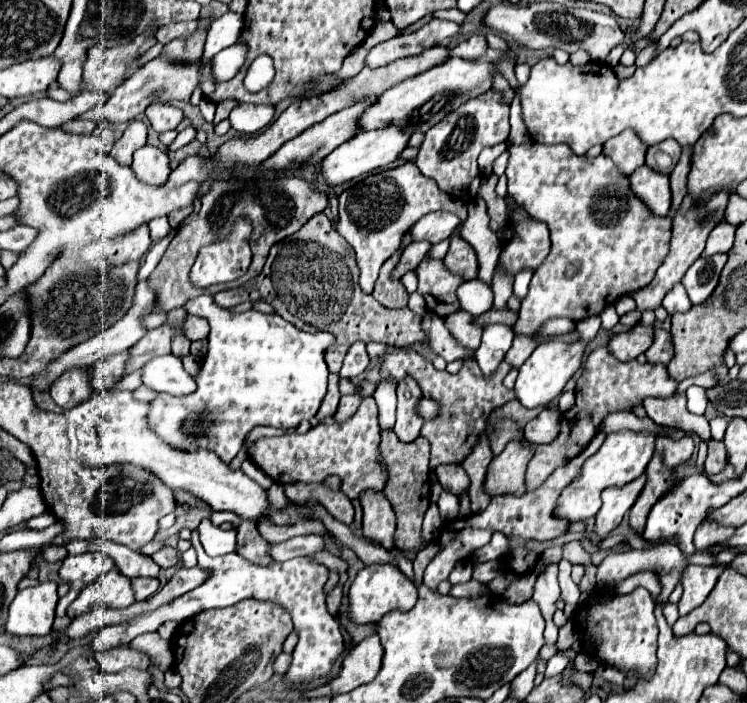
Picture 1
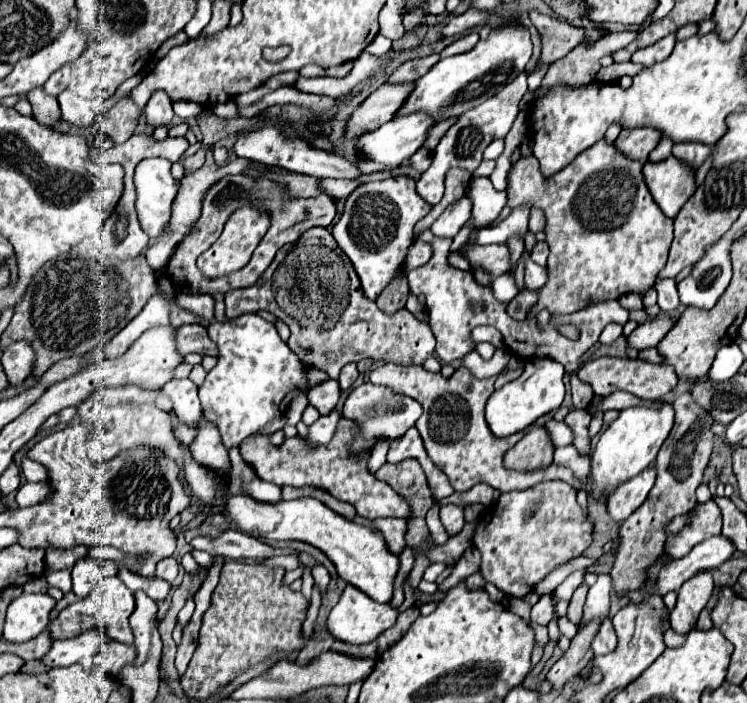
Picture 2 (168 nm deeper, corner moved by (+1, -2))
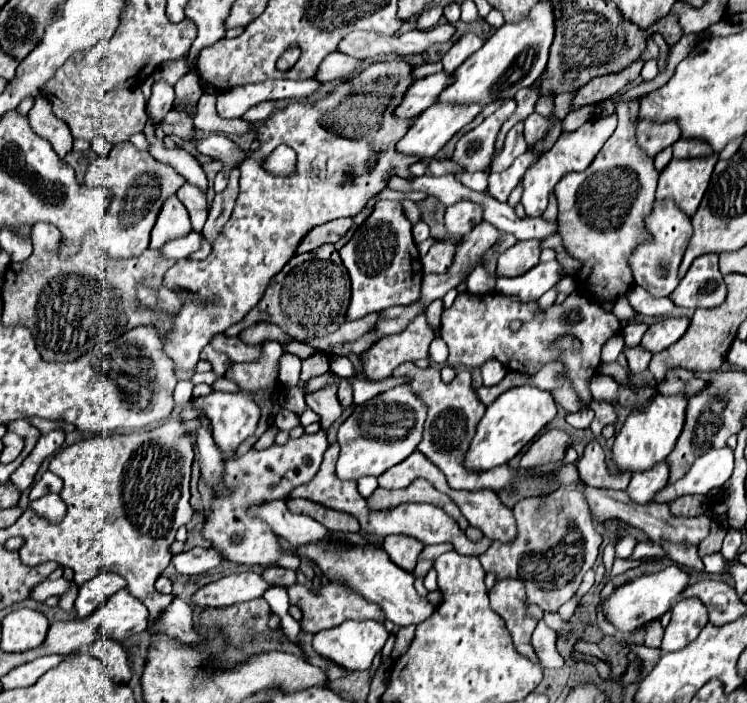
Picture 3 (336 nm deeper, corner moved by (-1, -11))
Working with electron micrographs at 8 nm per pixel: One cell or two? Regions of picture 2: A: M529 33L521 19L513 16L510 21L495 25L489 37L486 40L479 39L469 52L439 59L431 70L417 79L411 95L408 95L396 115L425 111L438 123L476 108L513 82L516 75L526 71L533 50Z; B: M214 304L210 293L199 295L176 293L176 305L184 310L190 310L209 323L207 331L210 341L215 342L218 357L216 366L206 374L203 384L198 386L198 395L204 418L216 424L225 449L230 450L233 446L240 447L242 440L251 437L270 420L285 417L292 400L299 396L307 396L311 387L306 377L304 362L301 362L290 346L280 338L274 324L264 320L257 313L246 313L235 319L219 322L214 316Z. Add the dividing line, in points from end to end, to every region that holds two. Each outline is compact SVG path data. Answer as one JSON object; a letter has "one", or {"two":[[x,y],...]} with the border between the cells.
{"A":"one","B":"one"}

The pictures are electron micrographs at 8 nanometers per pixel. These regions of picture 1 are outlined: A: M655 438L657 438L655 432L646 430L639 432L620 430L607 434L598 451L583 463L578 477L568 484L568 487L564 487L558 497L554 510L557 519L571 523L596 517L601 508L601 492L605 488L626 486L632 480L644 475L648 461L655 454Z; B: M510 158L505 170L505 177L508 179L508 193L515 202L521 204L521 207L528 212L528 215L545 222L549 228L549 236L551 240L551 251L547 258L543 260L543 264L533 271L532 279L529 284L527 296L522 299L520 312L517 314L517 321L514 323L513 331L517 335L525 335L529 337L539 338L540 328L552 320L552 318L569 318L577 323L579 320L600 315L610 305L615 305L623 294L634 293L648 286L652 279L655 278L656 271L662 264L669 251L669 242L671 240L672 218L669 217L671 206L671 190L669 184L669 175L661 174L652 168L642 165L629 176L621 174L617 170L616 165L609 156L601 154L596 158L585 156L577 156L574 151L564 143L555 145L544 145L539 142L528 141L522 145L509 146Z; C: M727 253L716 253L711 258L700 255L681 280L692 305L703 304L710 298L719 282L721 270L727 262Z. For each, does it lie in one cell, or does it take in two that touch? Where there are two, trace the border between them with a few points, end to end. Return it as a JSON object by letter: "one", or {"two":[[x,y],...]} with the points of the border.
{"A":"one","B":{"two":[[627,177],[627,182],[632,192],[654,214],[668,217]]},"C":"one"}

